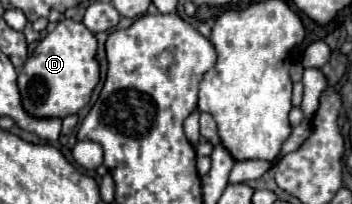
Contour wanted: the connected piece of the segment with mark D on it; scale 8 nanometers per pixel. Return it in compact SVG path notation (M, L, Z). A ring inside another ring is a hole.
M61 19L57 27L37 43L17 77L25 111L37 119L63 119L79 113L89 103L91 91L99 83L95 51L97 39L81 21Z

